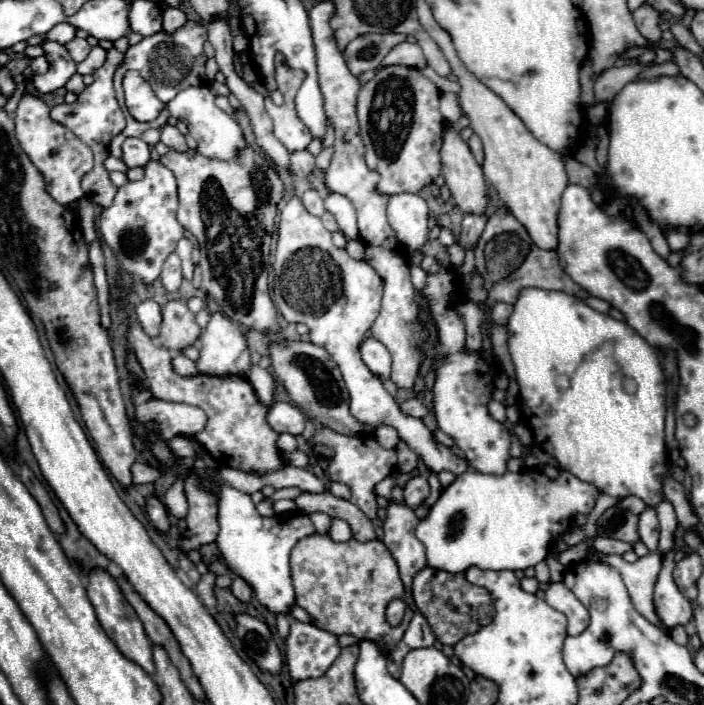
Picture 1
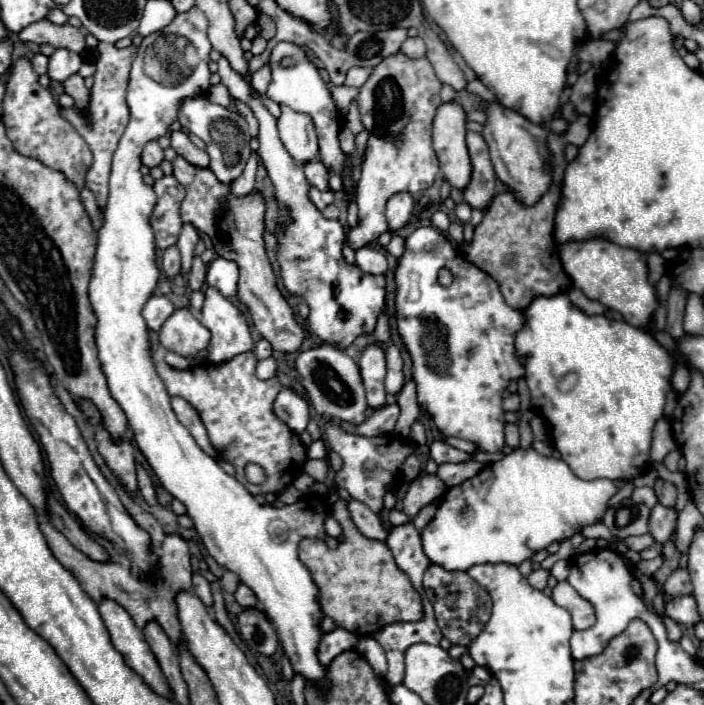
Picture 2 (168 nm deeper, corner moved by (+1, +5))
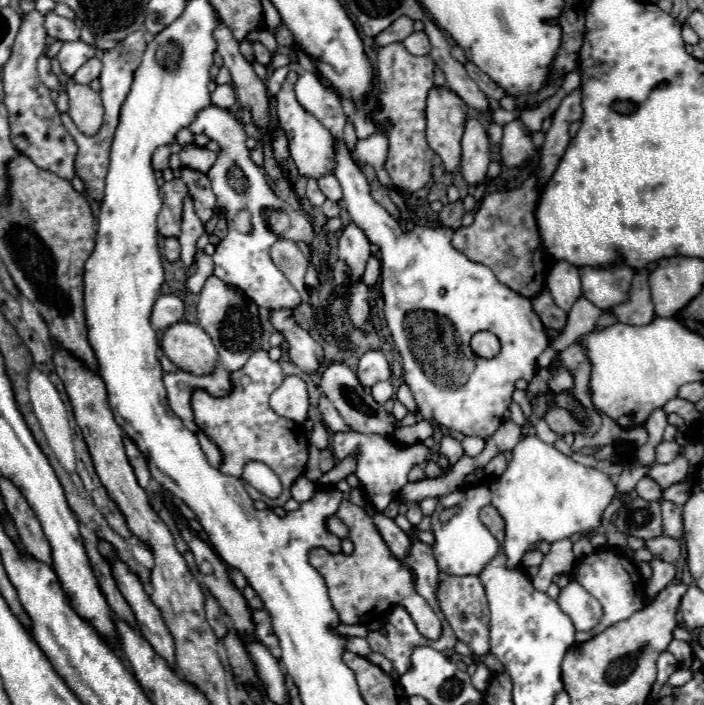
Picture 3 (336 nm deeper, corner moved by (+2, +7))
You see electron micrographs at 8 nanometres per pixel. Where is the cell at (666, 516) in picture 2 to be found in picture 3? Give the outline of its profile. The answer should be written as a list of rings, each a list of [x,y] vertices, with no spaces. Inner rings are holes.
[[[664,499],[660,501],[660,507],[662,507],[664,535],[672,539],[680,539],[682,537],[682,507]]]

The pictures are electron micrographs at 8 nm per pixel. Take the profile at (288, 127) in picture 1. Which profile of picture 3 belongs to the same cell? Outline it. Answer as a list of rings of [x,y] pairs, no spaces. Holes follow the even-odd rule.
[[[291,71],[280,91],[275,97],[276,115],[280,121],[280,127],[288,139],[288,149],[290,149],[290,157],[298,167],[298,173],[304,177],[322,177],[324,173],[332,173],[334,165],[332,165],[332,135],[320,125],[320,121],[316,121],[316,117],[312,117],[306,109],[298,103],[294,85],[297,81],[297,74]]]

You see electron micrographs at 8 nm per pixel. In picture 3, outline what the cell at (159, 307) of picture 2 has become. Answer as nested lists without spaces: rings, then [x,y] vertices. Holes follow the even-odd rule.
[[[160,295],[152,307],[152,327],[166,329],[168,325],[180,321],[184,315],[184,303],[176,295]]]

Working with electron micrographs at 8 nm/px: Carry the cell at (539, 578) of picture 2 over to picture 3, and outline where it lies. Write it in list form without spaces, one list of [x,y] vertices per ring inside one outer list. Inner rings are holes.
[[[562,539],[562,541],[552,543],[550,553],[544,557],[538,573],[532,577],[532,585],[538,591],[546,591],[550,587],[554,575],[572,571],[574,561],[576,561],[576,557],[572,553],[572,541],[570,539]]]

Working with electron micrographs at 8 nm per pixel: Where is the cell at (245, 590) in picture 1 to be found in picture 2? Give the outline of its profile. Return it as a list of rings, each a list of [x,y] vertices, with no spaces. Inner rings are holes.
[[[239,585],[239,589],[235,591],[235,599],[237,599],[237,603],[241,605],[241,607],[255,607],[255,603],[257,603],[257,597],[255,597],[255,593],[247,587],[247,585]]]

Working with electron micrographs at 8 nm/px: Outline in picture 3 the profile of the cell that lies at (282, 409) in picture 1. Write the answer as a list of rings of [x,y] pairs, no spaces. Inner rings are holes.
[[[290,375],[282,381],[282,385],[272,393],[270,397],[270,407],[294,421],[294,423],[304,423],[306,421],[306,413],[308,413],[308,391],[306,391],[306,383],[296,377]]]

